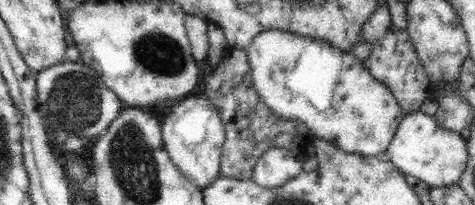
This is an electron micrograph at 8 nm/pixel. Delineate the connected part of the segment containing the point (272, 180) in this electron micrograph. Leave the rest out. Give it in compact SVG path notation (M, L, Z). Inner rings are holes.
M270 147L263 152L255 164L252 180L261 187L274 188L293 179L304 163L295 158L294 151L287 148Z

